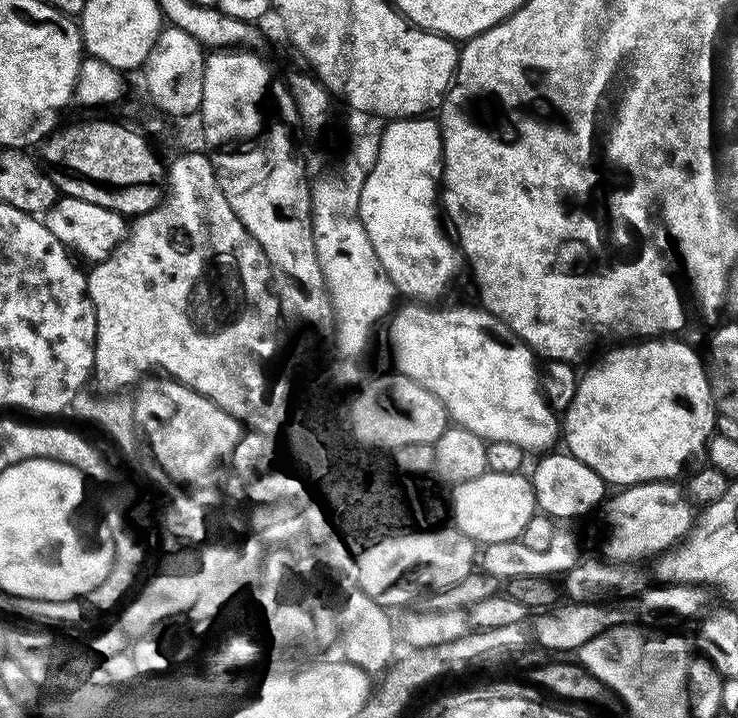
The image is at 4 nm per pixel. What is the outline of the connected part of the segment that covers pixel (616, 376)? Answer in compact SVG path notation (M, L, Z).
M644 338L639 342L624 342L621 348L616 348L613 352L608 352L588 373L579 377L574 402L563 413L562 419L562 440L565 440L567 451L578 462L590 466L604 480L605 485L627 486L630 484L648 484L652 480L675 481L676 476L684 472L684 468L691 466L695 460L703 461L708 451L708 439L714 434L714 429L718 424L718 409L716 401L712 399L712 388L708 385L708 369L705 361L700 360L700 356L688 344L683 344L680 338Z

